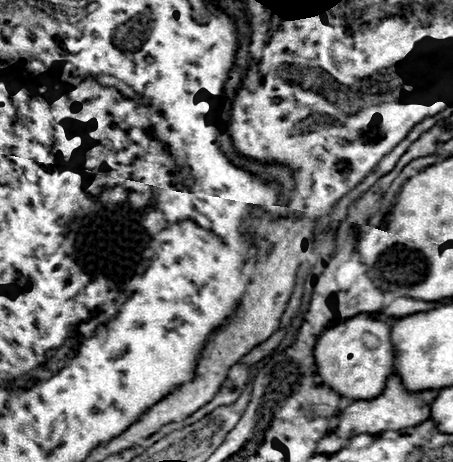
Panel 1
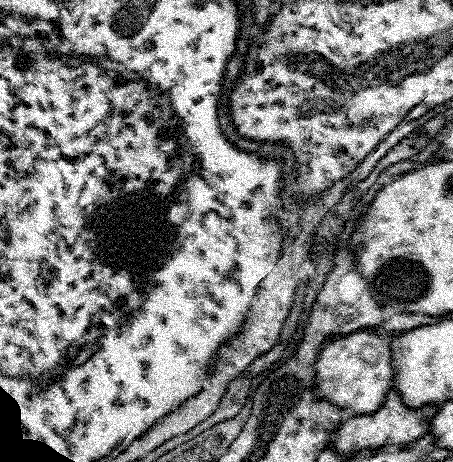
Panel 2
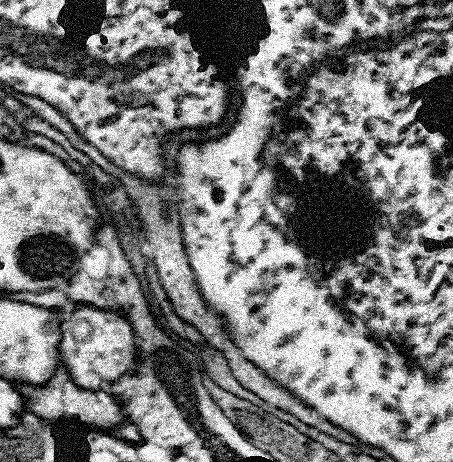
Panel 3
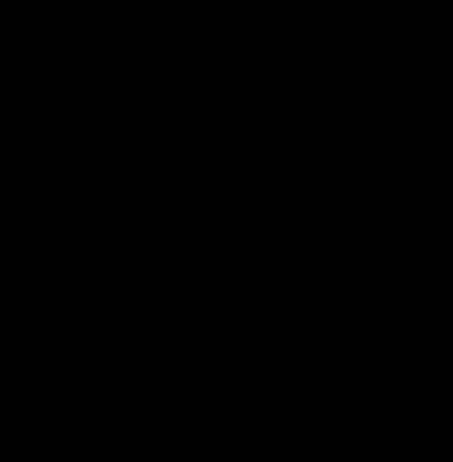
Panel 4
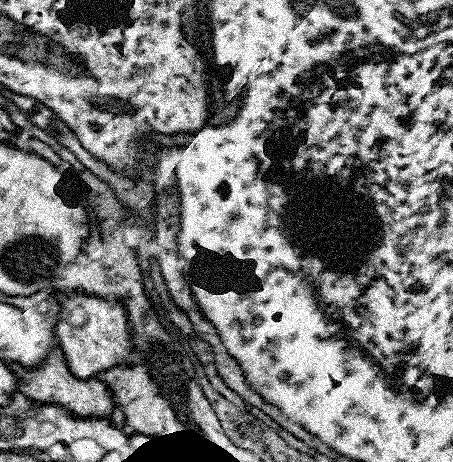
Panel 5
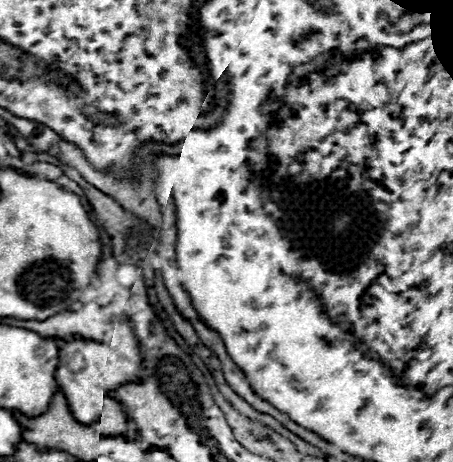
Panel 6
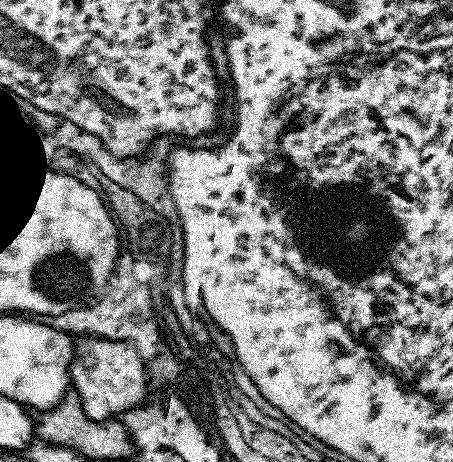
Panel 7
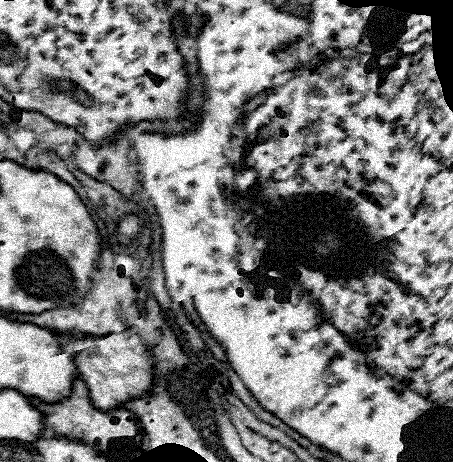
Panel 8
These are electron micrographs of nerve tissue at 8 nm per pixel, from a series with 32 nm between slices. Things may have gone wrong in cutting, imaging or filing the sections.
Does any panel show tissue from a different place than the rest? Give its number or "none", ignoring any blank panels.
none

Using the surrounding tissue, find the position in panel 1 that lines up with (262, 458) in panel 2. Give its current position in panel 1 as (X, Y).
(259, 444)

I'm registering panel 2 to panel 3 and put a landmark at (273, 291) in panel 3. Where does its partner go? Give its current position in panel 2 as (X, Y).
(195, 301)

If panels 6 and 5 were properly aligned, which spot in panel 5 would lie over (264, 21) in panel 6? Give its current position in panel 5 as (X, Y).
(259, 38)

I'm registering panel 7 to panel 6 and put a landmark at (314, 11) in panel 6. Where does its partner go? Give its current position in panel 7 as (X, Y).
(338, 17)

